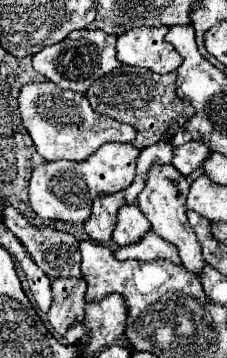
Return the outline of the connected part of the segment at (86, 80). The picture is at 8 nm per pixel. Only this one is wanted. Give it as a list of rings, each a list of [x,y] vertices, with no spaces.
[[[76,29],[64,41],[46,46],[40,53],[32,55],[32,67],[38,73],[56,83],[60,89],[70,89],[76,93],[86,93],[96,77],[116,69],[118,65],[120,61],[116,59],[116,37],[100,29]]]

